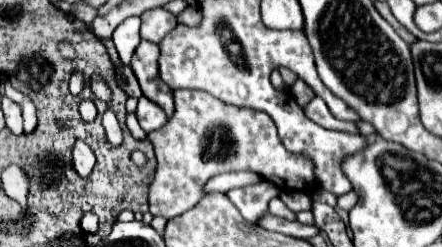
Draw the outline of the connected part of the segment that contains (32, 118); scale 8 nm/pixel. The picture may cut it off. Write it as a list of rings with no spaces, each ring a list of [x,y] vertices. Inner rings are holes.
[[[26,99],[22,103],[22,111],[24,111],[24,133],[32,133],[36,127],[36,107],[30,99]]]

